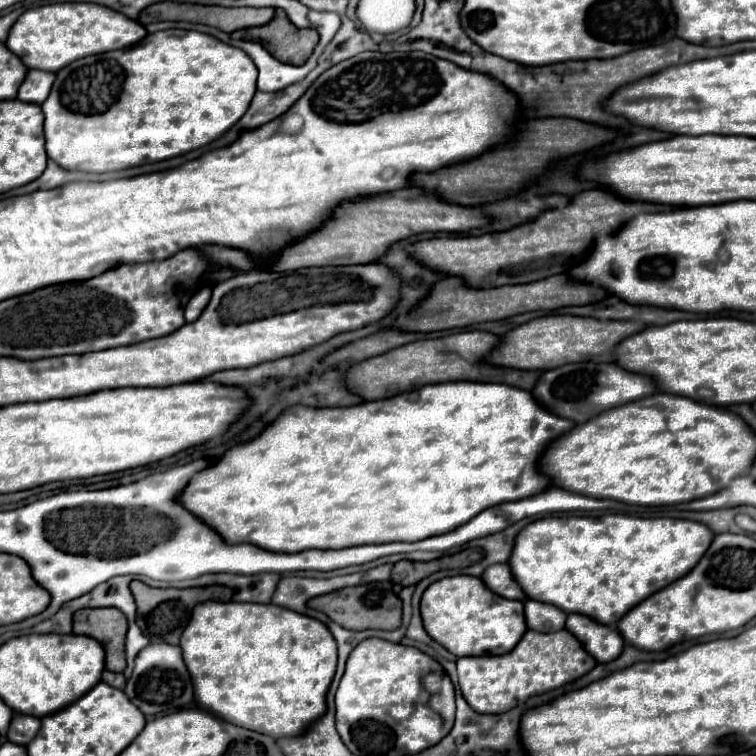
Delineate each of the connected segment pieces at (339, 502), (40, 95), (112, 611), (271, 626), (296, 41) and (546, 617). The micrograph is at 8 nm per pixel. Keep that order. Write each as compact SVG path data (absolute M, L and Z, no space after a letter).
M447 382L447 384L429 384L417 390L403 392L399 396L391 396L387 400L373 400L361 402L355 406L335 406L335 408L311 408L311 406L291 406L283 410L259 436L249 442L231 446L217 464L201 470L187 482L187 486L179 494L179 504L185 510L191 510L201 522L207 522L223 542L239 544L247 542L265 550L275 552L303 552L307 548L325 548L325 550L339 550L355 544L383 544L383 542L417 542L429 536L447 534L463 522L469 522L475 514L491 508L499 502L513 502L519 498L527 498L539 494L549 486L549 478L543 476L537 468L539 456L545 450L545 444L561 436L563 432L571 430L575 424L571 420L559 418L547 412L543 406L535 402L531 392L509 386L509 384L483 384L483 382Z
M29 70L27 78L23 80L19 88L19 100L21 102L33 102L33 104L43 104L47 100L47 94L51 92L55 74L45 72L45 70Z
M81 608L73 614L73 632L101 642L105 648L105 668L123 672L127 618L117 608Z
M203 602L197 604L181 636L181 650L195 686L199 708L243 728L273 736L295 736L311 720L325 714L325 694L335 676L337 642L319 620L275 604Z
M275 10L273 20L265 26L239 30L235 32L235 36L259 42L279 62L285 64L303 64L311 56L319 40L319 34L315 30L295 28L283 10Z
M527 600L525 602L525 620L527 620L527 626L531 630L555 632L555 630L565 628L567 614L563 614L563 610L559 610L557 606L551 606L551 604L545 604L545 602Z

